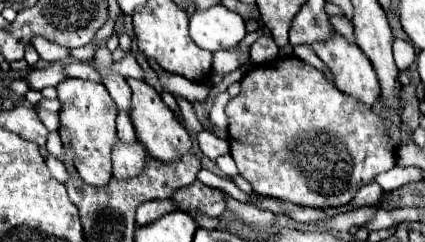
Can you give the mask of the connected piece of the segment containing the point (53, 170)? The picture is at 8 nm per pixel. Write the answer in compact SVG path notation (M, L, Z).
M48 156L48 160L46 160L46 166L48 166L50 174L52 174L52 176L54 176L58 182L66 182L66 180L68 180L68 172L66 172L64 164L62 164L60 160L56 160L54 156Z

